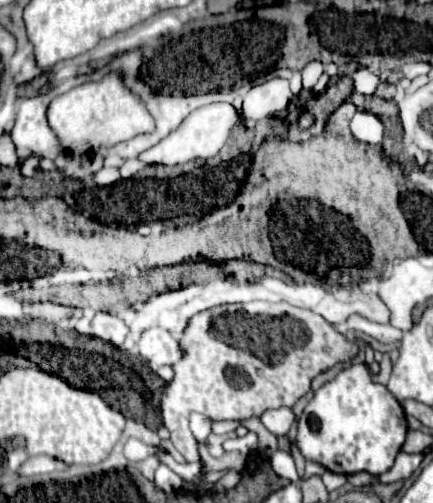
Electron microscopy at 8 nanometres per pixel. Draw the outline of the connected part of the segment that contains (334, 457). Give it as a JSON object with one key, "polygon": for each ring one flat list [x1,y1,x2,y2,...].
{"polygon":[[350,364,350,368,340,370,332,380,322,384,312,400,306,404,302,416,298,418,296,446,306,460,318,462,324,468,338,474,354,474,354,472,370,472,382,474,392,468,396,454,400,452,406,438,406,416,398,400,388,392,386,386,372,382,370,370,366,364]]}

